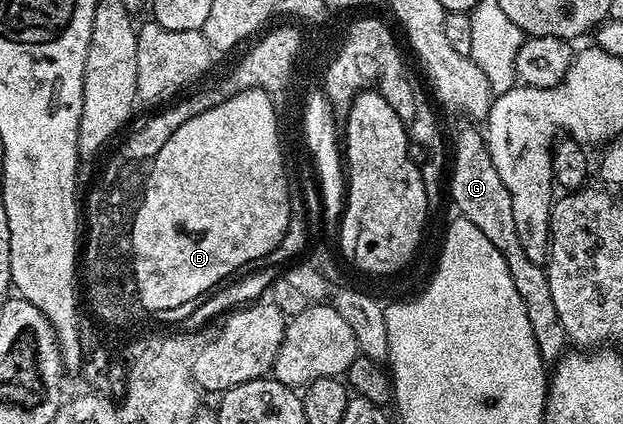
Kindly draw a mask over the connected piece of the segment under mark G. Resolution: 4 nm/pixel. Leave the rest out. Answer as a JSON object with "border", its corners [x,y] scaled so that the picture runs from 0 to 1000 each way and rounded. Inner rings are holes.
{"border":[[[750,295],[756,300],[743,302],[730,323],[730,342],[724,356],[724,392],[721,399],[722,413],[717,422],[717,455],[724,460],[724,469],[729,483],[734,488],[735,498],[732,498],[742,514],[746,514],[759,526],[759,531],[766,533],[766,540],[772,542],[772,550],[777,550],[778,559],[785,561],[785,568],[791,573],[791,578],[798,580],[799,592],[804,597],[804,606],[811,606],[811,625],[817,625],[817,649],[823,653],[823,672],[830,679],[831,696],[836,698],[836,710],[843,719],[843,738],[849,748],[849,767],[856,767],[856,795],[862,802],[862,823],[868,833],[868,842],[872,844],[873,858],[889,861],[897,854],[899,847],[904,844],[907,830],[913,818],[913,802],[910,788],[907,785],[907,767],[900,767],[900,748],[894,748],[894,729],[888,722],[888,689],[881,684],[881,653],[878,651],[878,642],[875,637],[873,623],[864,620],[862,616],[849,616],[849,604],[844,601],[843,587],[836,585],[836,559],[830,552],[828,531],[825,528],[825,505],[823,505],[823,479],[822,465],[817,462],[817,446],[812,446],[811,436],[804,427],[804,417],[798,410],[798,399],[791,392],[790,373],[785,370],[785,356],[782,351],[782,335],[777,316],[769,307],[769,311],[759,302],[764,297]]]}

